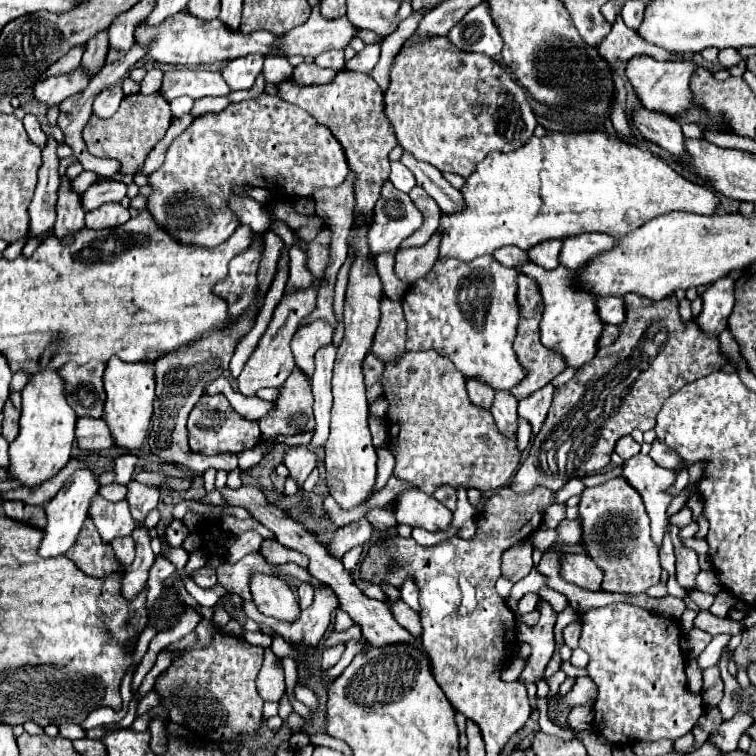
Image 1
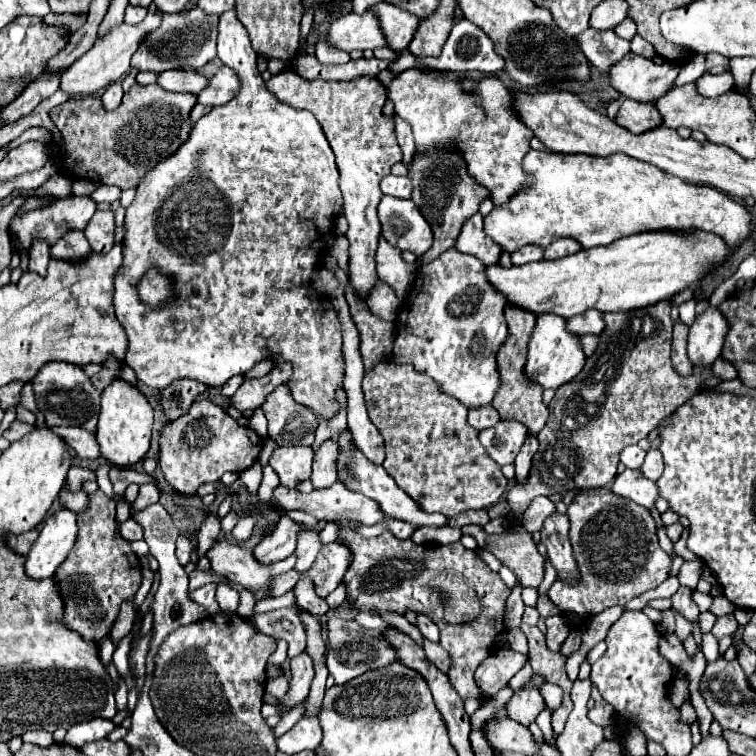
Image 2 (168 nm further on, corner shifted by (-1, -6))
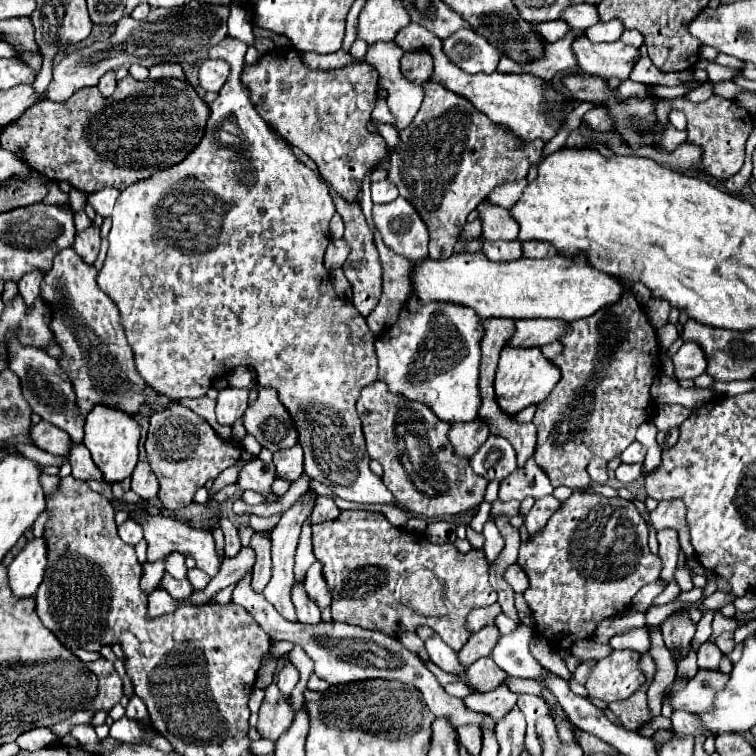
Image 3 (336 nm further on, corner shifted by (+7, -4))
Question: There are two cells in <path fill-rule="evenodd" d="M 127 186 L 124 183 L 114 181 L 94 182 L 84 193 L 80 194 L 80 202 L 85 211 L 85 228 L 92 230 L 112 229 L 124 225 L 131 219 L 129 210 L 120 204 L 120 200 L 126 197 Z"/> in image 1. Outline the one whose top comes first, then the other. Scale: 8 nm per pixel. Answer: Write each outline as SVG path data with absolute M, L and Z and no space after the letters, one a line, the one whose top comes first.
M114 181L94 182L84 193L80 194L80 202L85 212L101 207L103 203L120 202L126 197L127 186Z
M120 202L103 203L101 207L85 212L85 228L92 230L112 229L131 219L129 210Z

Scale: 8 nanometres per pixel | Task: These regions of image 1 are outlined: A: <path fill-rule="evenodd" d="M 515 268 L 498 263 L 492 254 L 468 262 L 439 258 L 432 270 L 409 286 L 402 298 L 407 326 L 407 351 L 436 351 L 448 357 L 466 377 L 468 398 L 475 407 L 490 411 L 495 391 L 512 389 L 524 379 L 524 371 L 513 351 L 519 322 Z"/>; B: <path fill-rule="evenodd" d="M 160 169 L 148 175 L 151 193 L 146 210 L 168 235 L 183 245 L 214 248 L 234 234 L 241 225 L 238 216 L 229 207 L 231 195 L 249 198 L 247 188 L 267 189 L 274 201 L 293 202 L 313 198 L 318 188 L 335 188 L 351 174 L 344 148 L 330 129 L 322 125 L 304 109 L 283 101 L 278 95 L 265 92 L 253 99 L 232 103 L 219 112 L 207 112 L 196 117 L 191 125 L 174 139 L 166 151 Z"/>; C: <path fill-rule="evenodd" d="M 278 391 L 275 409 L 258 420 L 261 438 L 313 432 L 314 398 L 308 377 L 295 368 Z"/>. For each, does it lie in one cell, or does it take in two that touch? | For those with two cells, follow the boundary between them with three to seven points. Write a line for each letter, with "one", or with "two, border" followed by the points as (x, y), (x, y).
A: two, border (467, 379), (478, 379), (486, 383), (494, 391)
B: one
C: one

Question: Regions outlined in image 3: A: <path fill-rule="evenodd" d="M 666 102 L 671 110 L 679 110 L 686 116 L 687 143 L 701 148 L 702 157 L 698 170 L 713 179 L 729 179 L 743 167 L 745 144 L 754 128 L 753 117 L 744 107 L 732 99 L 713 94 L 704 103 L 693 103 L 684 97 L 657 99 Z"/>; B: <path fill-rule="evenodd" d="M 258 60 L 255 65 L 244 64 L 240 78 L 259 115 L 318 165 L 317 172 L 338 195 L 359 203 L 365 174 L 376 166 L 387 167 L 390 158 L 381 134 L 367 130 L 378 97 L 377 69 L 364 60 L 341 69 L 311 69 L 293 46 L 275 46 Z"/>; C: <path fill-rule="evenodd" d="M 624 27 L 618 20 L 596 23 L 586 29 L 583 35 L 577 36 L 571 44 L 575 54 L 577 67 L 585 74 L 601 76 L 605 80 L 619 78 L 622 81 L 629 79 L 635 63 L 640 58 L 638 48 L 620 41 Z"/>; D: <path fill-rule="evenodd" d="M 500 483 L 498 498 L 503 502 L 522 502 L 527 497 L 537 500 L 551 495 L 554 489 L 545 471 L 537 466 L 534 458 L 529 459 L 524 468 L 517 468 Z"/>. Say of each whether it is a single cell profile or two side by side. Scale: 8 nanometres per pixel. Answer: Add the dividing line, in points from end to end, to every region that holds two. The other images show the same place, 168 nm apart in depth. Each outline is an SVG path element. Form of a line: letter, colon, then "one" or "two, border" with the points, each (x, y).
A: one
B: one
C: two, border (583, 34), (592, 42), (619, 40)
D: one

